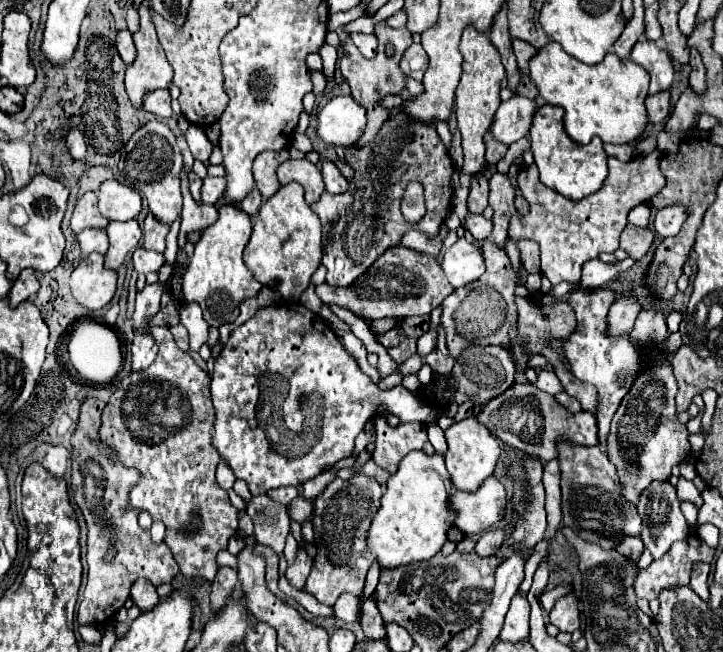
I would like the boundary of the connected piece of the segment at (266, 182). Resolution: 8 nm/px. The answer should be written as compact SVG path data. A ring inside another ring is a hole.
M282 148L278 152L262 152L254 160L254 180L256 180L256 188L260 190L260 194L264 196L264 200L268 196L272 196L280 188L280 182L276 178L276 166L282 164L288 158L290 158L290 148Z

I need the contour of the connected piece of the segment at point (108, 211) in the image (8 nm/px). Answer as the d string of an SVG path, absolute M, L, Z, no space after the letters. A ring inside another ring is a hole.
M106 180L98 190L98 206L108 220L132 220L140 214L140 204L142 196L118 180Z

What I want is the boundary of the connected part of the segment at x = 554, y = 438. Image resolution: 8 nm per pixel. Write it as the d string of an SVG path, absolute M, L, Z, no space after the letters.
M516 382L504 394L492 398L482 406L476 416L500 442L514 446L530 456L540 458L542 462L550 462L558 456L558 440L566 440L570 444L580 446L596 446L598 444L598 428L592 412L570 414L554 396L542 392L538 386L530 382Z

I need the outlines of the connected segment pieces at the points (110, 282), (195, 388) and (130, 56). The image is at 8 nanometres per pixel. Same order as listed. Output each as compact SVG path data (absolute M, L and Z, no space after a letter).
M102 254L84 256L70 278L72 296L88 310L102 310L116 292L116 272L104 268Z
M152 326L150 334L158 346L158 356L144 372L122 378L120 386L110 396L110 402L102 412L100 440L124 466L136 468L140 472L140 482L130 490L130 504L136 510L150 512L152 520L162 520L166 524L168 538L164 542L172 550L180 572L184 576L202 576L206 580L214 580L218 570L216 554L218 550L226 550L228 538L236 534L238 510L232 506L228 492L216 482L220 454L212 444L214 406L208 390L210 378L188 352L182 352L176 346L168 326Z
M120 30L118 36L116 36L116 48L122 56L122 60L126 64L132 64L134 58L136 58L136 50L134 50L134 44L132 44L132 36L128 30Z

